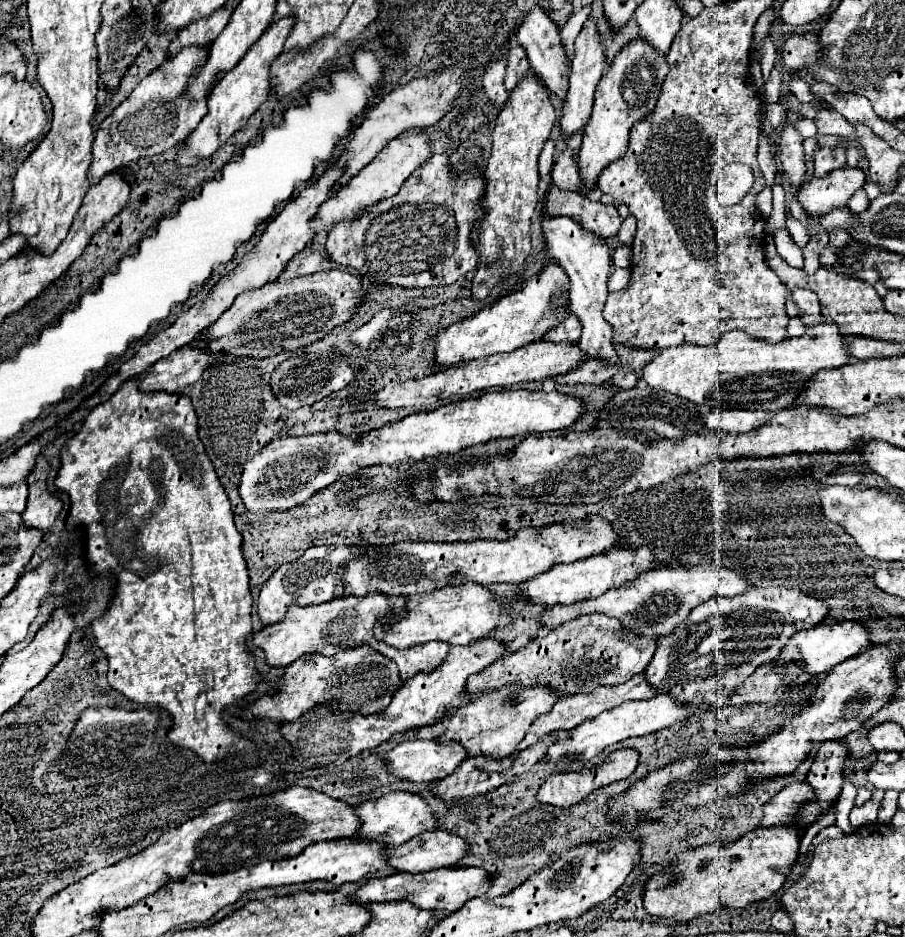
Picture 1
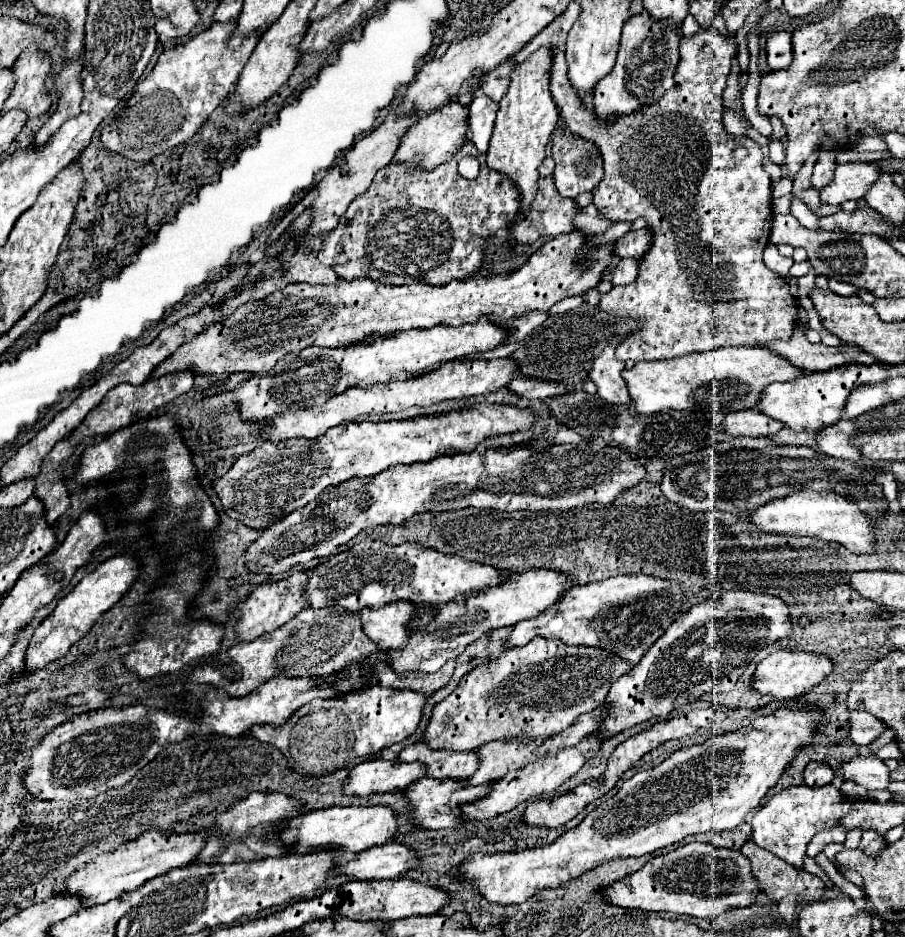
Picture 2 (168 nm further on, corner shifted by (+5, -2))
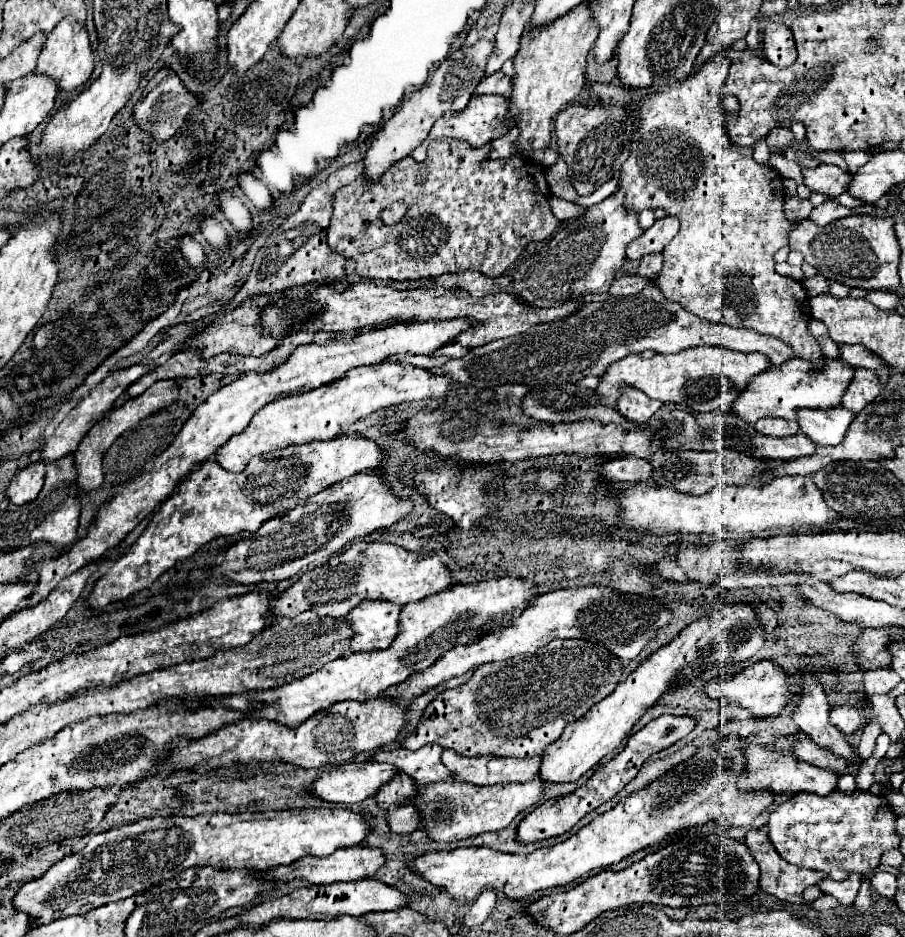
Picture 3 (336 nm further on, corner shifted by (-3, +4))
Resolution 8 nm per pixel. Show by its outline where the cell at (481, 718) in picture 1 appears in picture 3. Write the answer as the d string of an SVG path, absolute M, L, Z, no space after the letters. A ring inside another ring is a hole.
M424 745L418 751L406 751L398 747L390 751L376 751L372 755L372 761L390 763L398 769L398 773L412 777L416 785L424 787L436 781L452 779L452 773L448 773L448 769L442 767L440 753L442 753L440 745Z

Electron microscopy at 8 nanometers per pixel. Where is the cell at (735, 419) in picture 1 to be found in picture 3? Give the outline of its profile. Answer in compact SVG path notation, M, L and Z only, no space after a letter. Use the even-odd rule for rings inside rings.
M764 417L756 423L756 431L762 435L770 435L770 437L790 437L790 435L798 435L800 433L800 425L796 421L786 421L786 419L772 419L772 417Z

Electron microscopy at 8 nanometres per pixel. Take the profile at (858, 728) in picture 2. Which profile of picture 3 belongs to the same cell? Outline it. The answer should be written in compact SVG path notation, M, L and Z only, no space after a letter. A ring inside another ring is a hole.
M856 705L830 707L830 723L844 735L852 735L862 727L862 709L856 709Z

